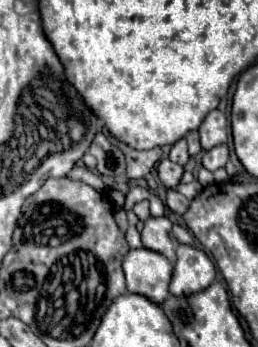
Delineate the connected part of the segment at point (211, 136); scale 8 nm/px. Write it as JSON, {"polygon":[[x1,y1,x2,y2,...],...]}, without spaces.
{"polygon":[[218,109,210,111,198,131,200,131,200,143,202,143,204,151,226,143,226,139,228,139,226,115,222,111,218,111]]}

